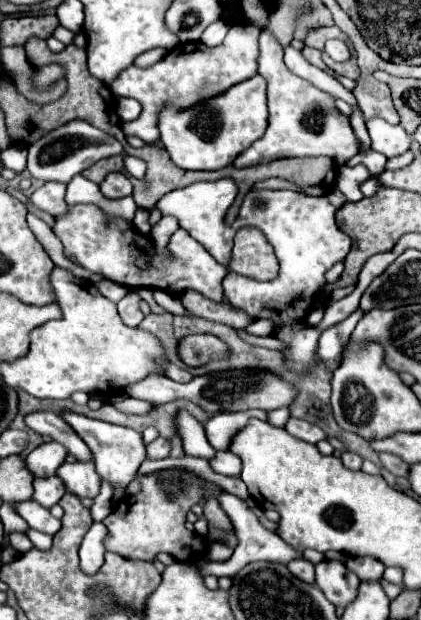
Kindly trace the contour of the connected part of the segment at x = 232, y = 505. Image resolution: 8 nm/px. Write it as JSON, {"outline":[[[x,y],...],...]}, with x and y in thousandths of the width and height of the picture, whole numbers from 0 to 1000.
{"outline":[[[523,792],[518,795],[518,808],[527,815],[527,821],[542,827],[542,834],[551,837],[556,850],[561,850],[561,863],[565,863],[565,882],[556,885],[556,895],[542,905],[504,905],[475,915],[480,927],[513,927],[513,931],[551,931],[561,927],[561,921],[570,921],[580,911],[603,908],[603,905],[656,905],[656,908],[684,908],[703,898],[713,898],[713,892],[694,889],[694,882],[684,882],[684,876],[675,876],[656,860],[637,856],[632,850],[618,847],[618,840],[608,837],[608,831],[589,821],[584,808],[575,808],[570,802],[542,795],[542,792]]]}

